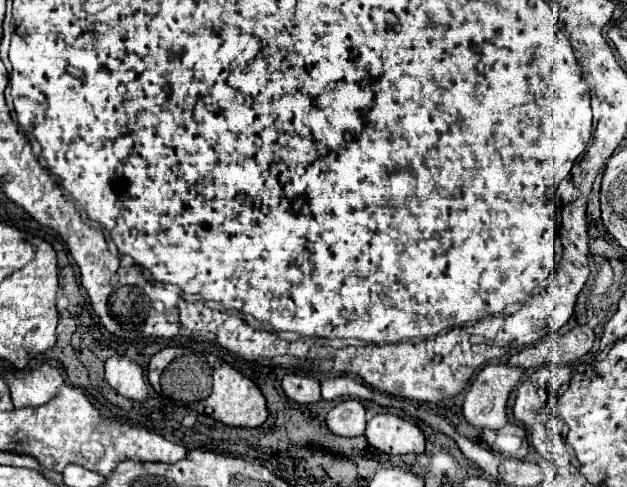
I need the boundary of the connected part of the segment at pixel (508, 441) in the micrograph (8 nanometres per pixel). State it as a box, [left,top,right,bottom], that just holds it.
[484,424,528,458]

